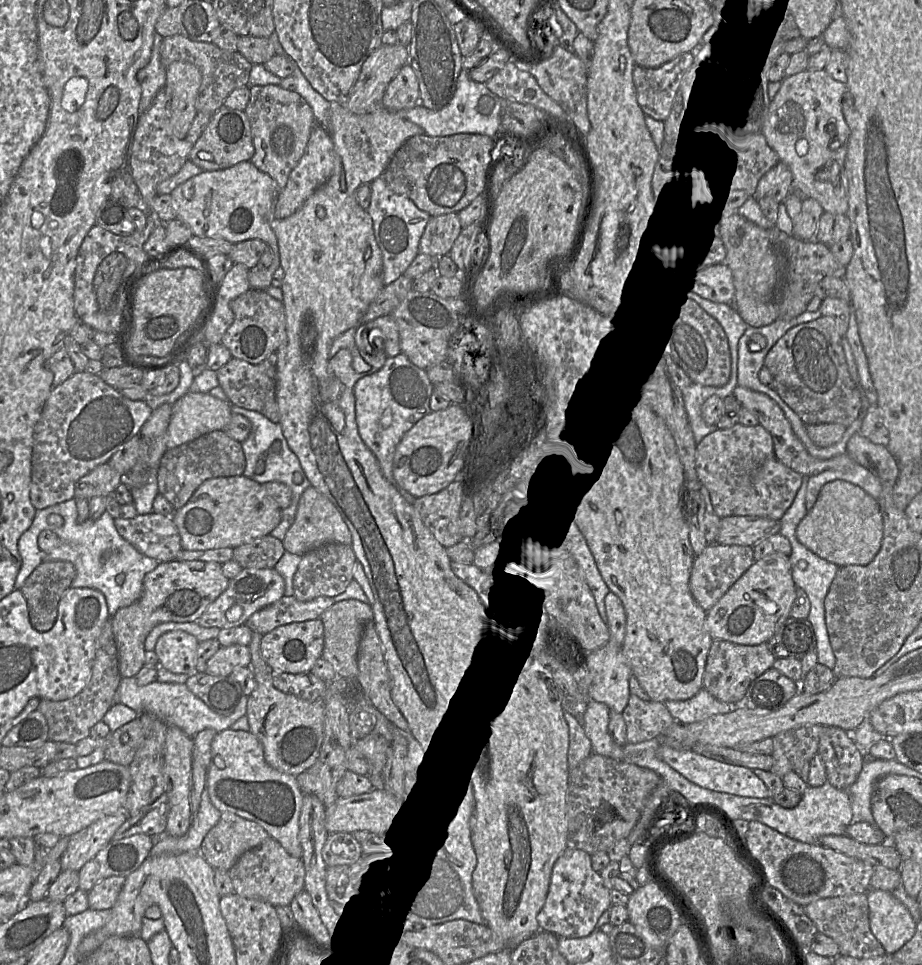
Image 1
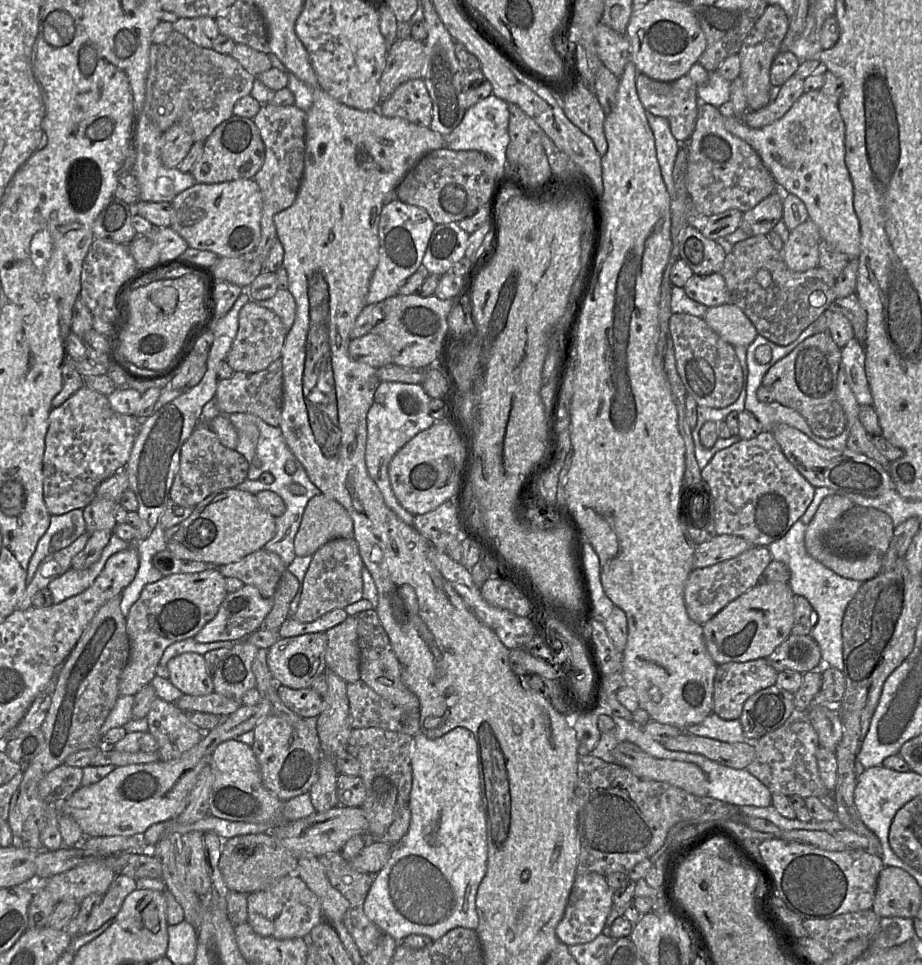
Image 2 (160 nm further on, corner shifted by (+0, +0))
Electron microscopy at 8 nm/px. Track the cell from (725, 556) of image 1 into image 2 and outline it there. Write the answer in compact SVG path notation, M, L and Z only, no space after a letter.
M752 547L734 558L692 569L684 589L684 603L690 619L704 625L730 602L756 586L772 560L767 547Z

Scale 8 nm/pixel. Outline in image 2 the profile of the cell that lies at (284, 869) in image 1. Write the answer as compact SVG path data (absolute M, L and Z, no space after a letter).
M297 874L287 875L267 888L247 895L248 923L261 936L276 939L305 938L323 919L321 904Z

